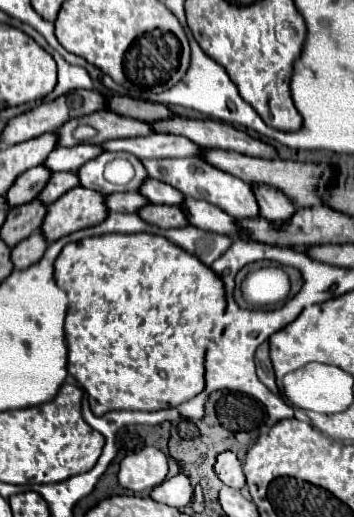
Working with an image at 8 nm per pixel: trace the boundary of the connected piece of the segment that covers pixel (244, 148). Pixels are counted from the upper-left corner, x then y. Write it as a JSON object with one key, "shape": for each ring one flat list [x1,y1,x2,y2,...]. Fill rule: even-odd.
{"shape":[[170,116,166,120,150,122,152,132,156,134,174,134,184,136,198,144,200,148,222,148,222,150,236,150,246,156,260,156,260,158,274,158,276,150,242,130,232,128,230,124,222,124,216,120,190,120,182,116]]}

